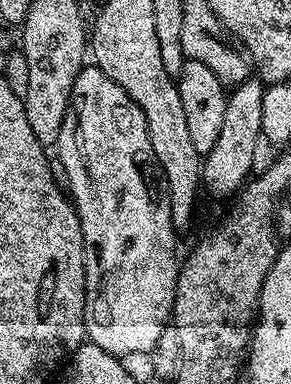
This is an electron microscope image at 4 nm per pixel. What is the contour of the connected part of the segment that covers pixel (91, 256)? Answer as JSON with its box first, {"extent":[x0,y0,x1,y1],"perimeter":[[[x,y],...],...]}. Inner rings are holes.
{"extent":[56,66,180,358],"perimeter":[[[96,66],[83,67],[82,73],[76,78],[72,86],[70,105],[64,114],[64,126],[60,126],[60,138],[56,145],[58,160],[66,171],[65,183],[68,185],[68,195],[74,209],[78,211],[78,217],[82,223],[82,249],[84,250],[84,266],[86,267],[86,305],[84,306],[84,322],[89,343],[100,346],[101,349],[112,353],[119,358],[127,358],[132,354],[143,355],[154,351],[156,342],[159,342],[161,332],[164,331],[174,311],[174,295],[178,285],[178,270],[180,267],[180,255],[178,256],[178,240],[176,229],[172,222],[172,210],[170,209],[170,191],[166,185],[166,176],[162,173],[162,163],[156,158],[152,150],[152,142],[148,138],[148,126],[144,118],[144,110],[132,102],[132,98],[104,70]]]}

